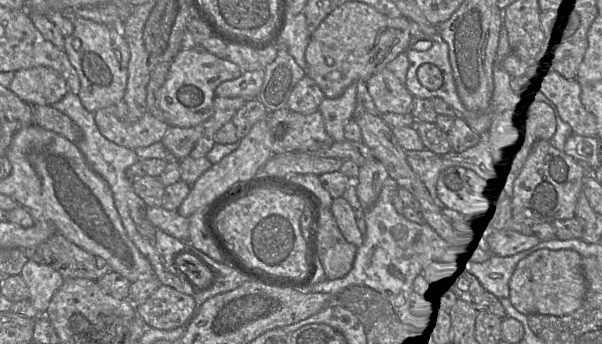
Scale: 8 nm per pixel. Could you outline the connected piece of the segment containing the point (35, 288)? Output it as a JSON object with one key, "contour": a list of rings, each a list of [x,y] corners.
{"contour":[[[31,258],[23,266],[20,275],[29,289],[31,304],[39,315],[44,315],[52,296],[63,284],[63,277],[52,267]]]}

